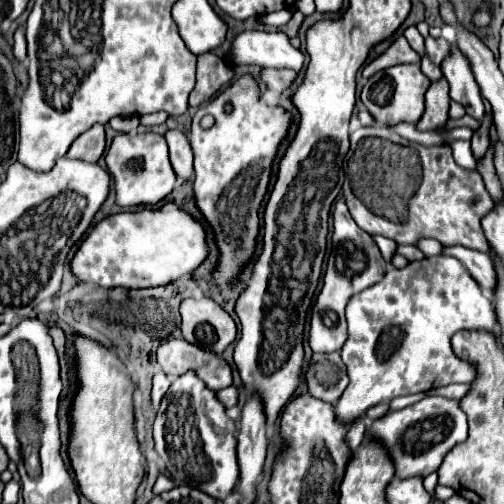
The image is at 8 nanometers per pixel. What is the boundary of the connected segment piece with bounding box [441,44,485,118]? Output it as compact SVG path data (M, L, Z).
M457 44L451 46L449 56L441 62L441 70L443 70L445 80L451 86L451 100L465 106L469 116L481 118L485 114L485 108L483 108L483 98L481 98L481 92L479 92L479 84L475 82L469 60L457 48Z

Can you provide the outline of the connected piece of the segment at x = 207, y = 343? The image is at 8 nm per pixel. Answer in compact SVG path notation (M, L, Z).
M187 298L181 302L179 312L181 332L187 342L213 354L223 354L223 350L235 340L237 328L233 318L211 298Z

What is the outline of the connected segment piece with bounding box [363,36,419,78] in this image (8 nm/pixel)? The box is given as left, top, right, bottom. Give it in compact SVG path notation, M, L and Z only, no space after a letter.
M399 36L381 56L377 56L375 60L371 60L365 68L363 68L363 78L371 78L375 72L381 72L389 66L397 66L397 64L417 64L419 62L419 54L409 46L409 42L405 40L405 36Z

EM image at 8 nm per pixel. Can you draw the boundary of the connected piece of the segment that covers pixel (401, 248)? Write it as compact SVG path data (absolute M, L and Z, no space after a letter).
M399 245L396 253L405 256L409 262L419 261L424 258L424 254L417 248L417 246Z

